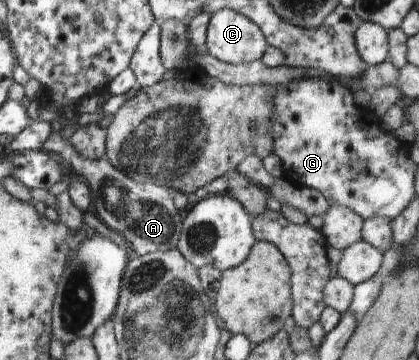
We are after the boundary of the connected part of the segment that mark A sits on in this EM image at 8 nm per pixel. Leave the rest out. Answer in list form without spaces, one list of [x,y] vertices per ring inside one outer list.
[[[63,130],[52,133],[42,146],[46,152],[55,152],[66,159],[70,168],[85,178],[90,190],[91,207],[103,224],[120,234],[123,241],[131,244],[135,256],[143,256],[153,251],[175,249],[180,234],[184,213],[173,203],[177,190],[153,183],[149,180],[130,179],[117,170],[105,157],[89,160],[80,157],[71,146]]]

